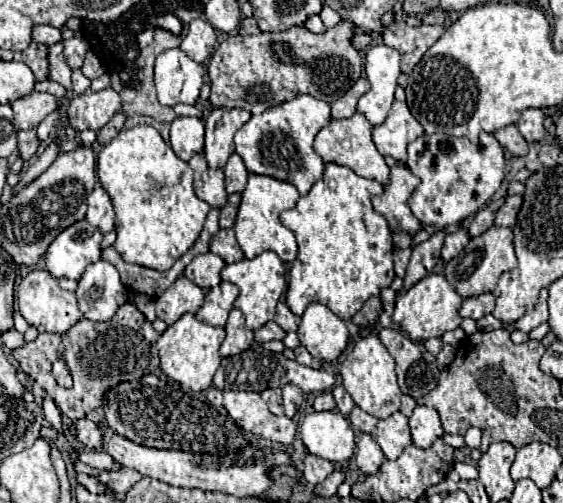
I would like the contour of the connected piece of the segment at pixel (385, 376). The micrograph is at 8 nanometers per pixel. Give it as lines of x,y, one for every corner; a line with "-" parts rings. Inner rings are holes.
367,335
355,343
353,351
341,363
341,379
343,379
343,387
351,393
353,401
365,413
375,415
377,419
387,419
389,415
399,411
399,399
403,393
397,385
395,359
389,355
387,347
383,347
377,335

